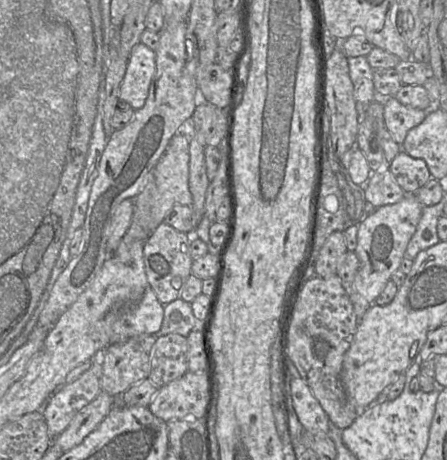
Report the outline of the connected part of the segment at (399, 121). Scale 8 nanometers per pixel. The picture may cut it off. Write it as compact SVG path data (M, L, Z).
M395 97L383 98L383 100L386 129L391 138L401 146L407 132L419 125L428 112L403 105Z

